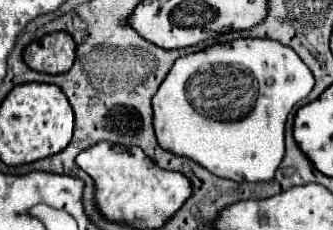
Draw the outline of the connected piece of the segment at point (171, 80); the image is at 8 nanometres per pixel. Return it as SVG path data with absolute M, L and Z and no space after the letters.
M239 38L239 40L233 40L233 42L227 42L227 44L215 44L207 50L201 50L201 52L195 52L195 54L189 54L189 56L183 56L179 58L173 68L169 70L167 78L163 80L163 84L159 86L157 94L153 96L153 114L155 114L155 134L157 134L157 142L163 150L169 150L177 156L185 156L185 158L191 158L195 160L197 164L201 164L203 168L207 168L209 172L221 176L221 178L229 178L229 180L235 180L235 182L241 182L241 180L247 180L247 182L263 182L263 180L271 180L275 176L275 170L277 166L281 164L283 160L283 154L285 154L285 144L283 144L283 130L285 130L285 120L291 112L291 108L303 100L311 90L313 90L313 74L311 70L305 66L305 62L295 54L293 48L287 48L283 46L281 42L275 42L275 40L265 40L265 38Z

